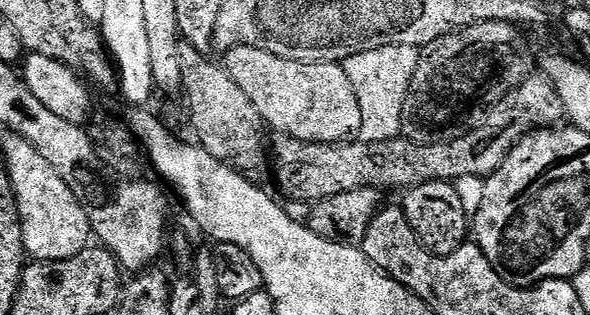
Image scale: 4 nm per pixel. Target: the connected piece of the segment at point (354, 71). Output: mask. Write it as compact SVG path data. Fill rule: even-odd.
M386 44L383 48L362 52L342 61L343 69L353 82L357 102L361 102L361 130L359 136L369 142L381 142L400 131L399 119L403 113L403 98L407 94L407 82L415 73L415 62L420 49L404 44ZM383 80L391 80L387 100L383 100Z

